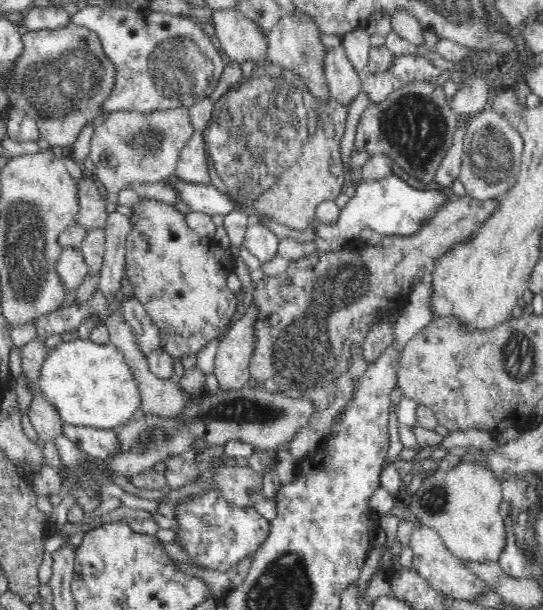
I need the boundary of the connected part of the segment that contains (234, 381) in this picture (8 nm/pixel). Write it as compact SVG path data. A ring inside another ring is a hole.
M247 307L245 314L227 330L214 358L213 373L221 391L233 391L248 386L250 358L254 349L254 324L257 307Z

